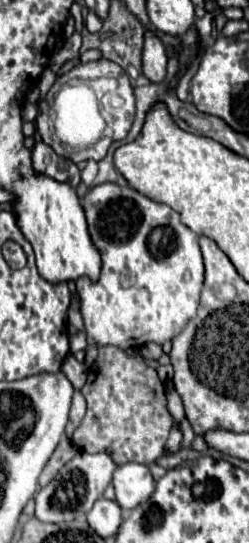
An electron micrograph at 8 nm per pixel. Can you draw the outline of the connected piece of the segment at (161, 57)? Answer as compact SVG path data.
M145 34L145 48L143 48L143 74L159 84L165 80L167 74L167 54L163 42L153 34Z

